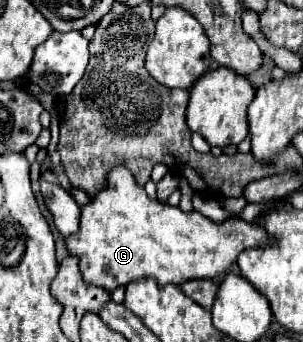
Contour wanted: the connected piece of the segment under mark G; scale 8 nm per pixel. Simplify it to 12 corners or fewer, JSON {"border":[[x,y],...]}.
{"border":[[127,168],[81,206],[83,282],[223,276],[271,236],[149,200]]}

